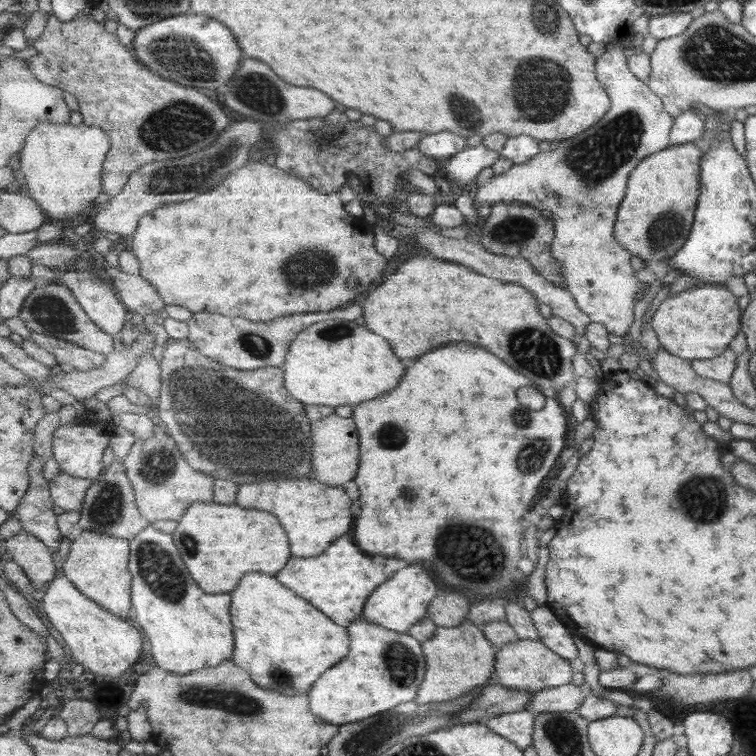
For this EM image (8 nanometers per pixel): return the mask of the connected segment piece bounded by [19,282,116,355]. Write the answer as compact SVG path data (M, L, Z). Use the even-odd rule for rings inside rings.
M54 282L45 287L36 288L26 298L19 317L30 332L53 335L101 354L109 355L116 350L114 338L91 320L75 298L74 291L61 283Z

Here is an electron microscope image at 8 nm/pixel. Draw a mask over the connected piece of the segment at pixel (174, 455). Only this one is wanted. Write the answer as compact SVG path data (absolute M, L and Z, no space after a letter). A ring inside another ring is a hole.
M169 434L161 438L154 435L149 440L136 438L122 462L133 485L138 507L151 523L181 520L194 502L214 502L214 478L192 467L179 450L178 442Z

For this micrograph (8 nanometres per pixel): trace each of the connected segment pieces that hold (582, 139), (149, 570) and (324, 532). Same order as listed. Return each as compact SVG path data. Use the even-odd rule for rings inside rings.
M620 43L605 45L604 53L594 59L594 66L597 79L610 99L610 108L604 116L584 133L554 144L550 152L540 152L530 162L515 165L507 172L491 177L482 187L473 189L472 197L475 209L481 205L493 207L498 203L518 203L538 208L540 211L550 211L556 226L551 254L562 268L566 288L574 303L589 317L590 322L599 322L609 334L622 336L633 320L633 298L637 298L642 288L638 280L633 278L627 250L623 250L613 240L615 210L623 200L625 182L631 170L644 157L669 146L668 135L673 118L665 112L659 97L644 82L635 78L626 65Z
M152 524L143 529L130 542L130 571L132 574L132 602L138 623L145 628L153 644L153 656L159 666L175 674L189 674L201 668L219 666L225 660L233 658L235 636L231 622L231 594L209 596L203 592L197 582L191 578L171 534L157 530Z
M311 477L241 484L236 504L269 510L277 516L290 538L292 556L297 558L323 554L338 538L345 537L355 520L351 512L353 502L341 485L331 486Z

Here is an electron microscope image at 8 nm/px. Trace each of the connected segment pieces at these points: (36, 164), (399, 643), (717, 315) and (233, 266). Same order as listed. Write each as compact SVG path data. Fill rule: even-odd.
M41 123L27 137L20 154L27 195L58 221L76 218L104 196L104 165L111 151L110 136L97 126Z
M362 618L353 625L348 626L351 638L350 653L344 658L335 670L327 670L319 682L311 688L311 710L319 714L326 723L340 726L351 722L359 722L370 716L393 710L402 703L415 701L420 686L426 678L426 654L423 652L422 643L408 633L399 633L379 626Z
M696 284L675 295L667 295L651 317L650 327L665 352L683 360L703 360L719 356L735 336L741 310L736 297L723 286Z
M260 160L258 162L250 161L245 168L237 170L219 184L213 191L208 191L193 198L186 203L173 203L162 206L151 213L147 213L139 223L136 233L132 237L132 253L137 256L141 266L140 274L143 275L159 293L161 299L166 304L183 306L193 313L203 311L219 313L228 317L249 318L253 322L269 322L283 316L293 314L331 312L335 308L345 307L349 302L365 292L371 290L373 282L383 276L383 270L387 268L389 259L383 256L376 247L376 234L374 227L367 224L363 216L351 216L345 210L345 204L341 204L341 198L337 193L323 193L313 189L307 182L293 174L285 174L277 166L271 166L271 161ZM351 276L357 278L359 285L354 289L347 287L347 278Z

